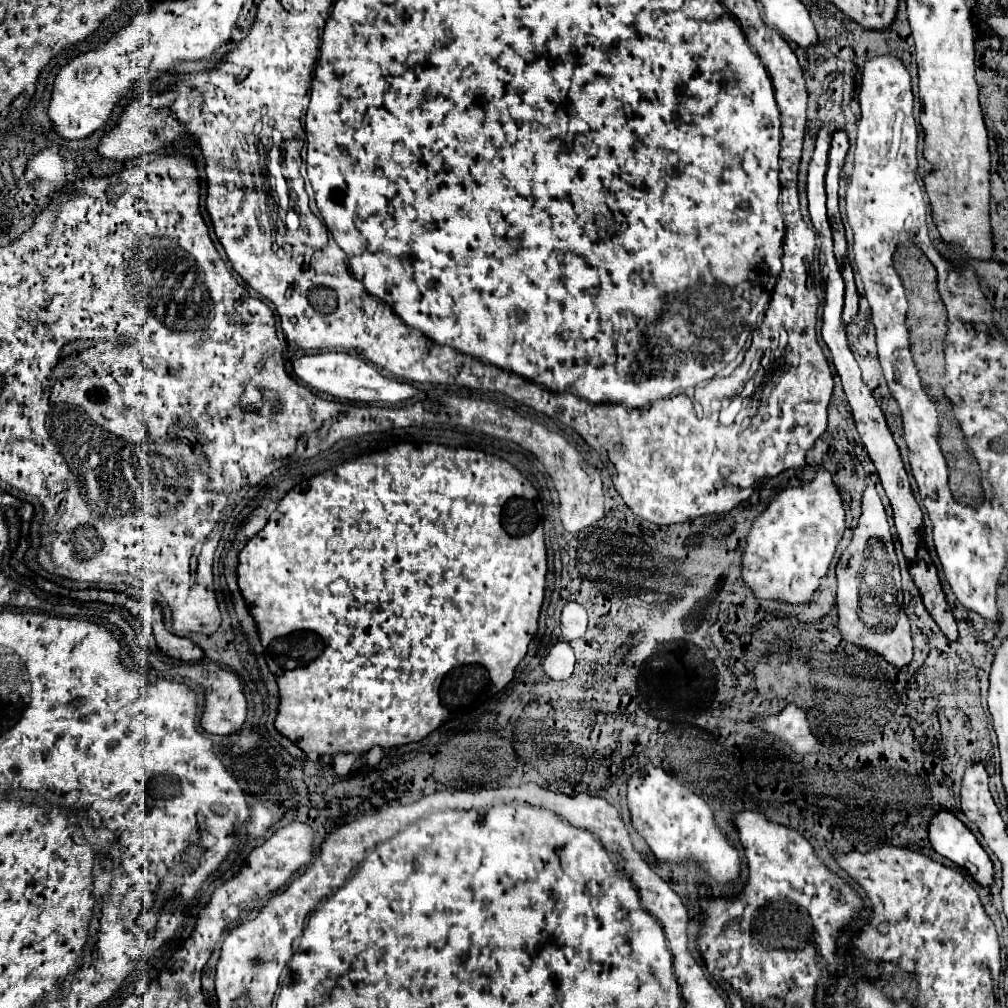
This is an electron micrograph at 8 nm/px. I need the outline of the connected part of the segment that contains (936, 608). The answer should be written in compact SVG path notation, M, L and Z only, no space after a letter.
M920 546L920 550L918 550L918 562L914 566L910 566L910 576L912 576L914 584L918 586L918 590L922 594L922 602L924 602L928 614L932 616L932 620L938 624L938 628L944 632L944 636L954 642L958 638L956 620L954 620L950 606L946 602L946 596L942 592L934 564L926 564L922 560L922 556L928 556L924 546Z

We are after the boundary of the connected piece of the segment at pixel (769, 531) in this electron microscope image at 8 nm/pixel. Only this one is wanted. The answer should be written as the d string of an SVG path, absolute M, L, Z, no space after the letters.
M820 468L812 482L776 494L766 510L754 518L742 554L742 580L746 588L762 600L810 602L828 572L845 528L845 510L838 488L832 474Z

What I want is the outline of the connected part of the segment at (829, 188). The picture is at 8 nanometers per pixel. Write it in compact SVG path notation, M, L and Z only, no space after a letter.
M836 132L830 144L830 162L826 172L826 194L828 194L828 214L832 224L840 224L838 212L838 178L844 166L844 156L848 152L848 136L844 132Z

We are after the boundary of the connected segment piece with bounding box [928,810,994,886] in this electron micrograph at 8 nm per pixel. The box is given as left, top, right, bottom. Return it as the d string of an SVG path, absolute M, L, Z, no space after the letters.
M938 812L932 820L930 820L930 830L928 830L928 838L932 848L952 860L954 864L958 864L960 868L968 870L968 874L980 884L980 886L990 886L992 884L992 862L988 858L988 854L984 852L984 848L980 846L980 842L976 840L976 836L950 812Z

